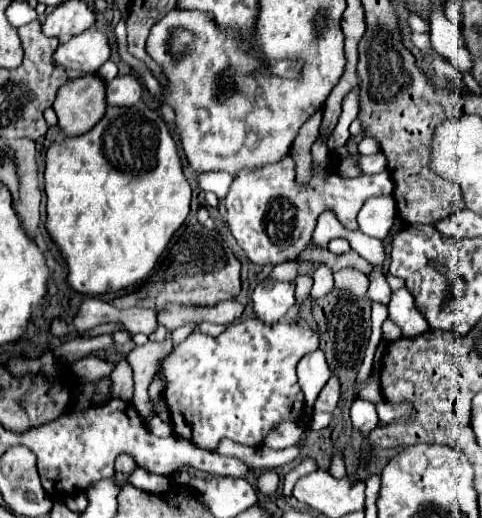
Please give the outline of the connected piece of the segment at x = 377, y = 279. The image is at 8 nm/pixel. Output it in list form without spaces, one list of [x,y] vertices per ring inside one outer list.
[[[374,265],[374,273],[372,273],[372,277],[370,277],[368,297],[370,297],[372,301],[380,301],[380,303],[386,303],[386,305],[388,305],[390,295],[392,295],[392,291],[390,291],[384,275],[382,275],[382,267]]]

